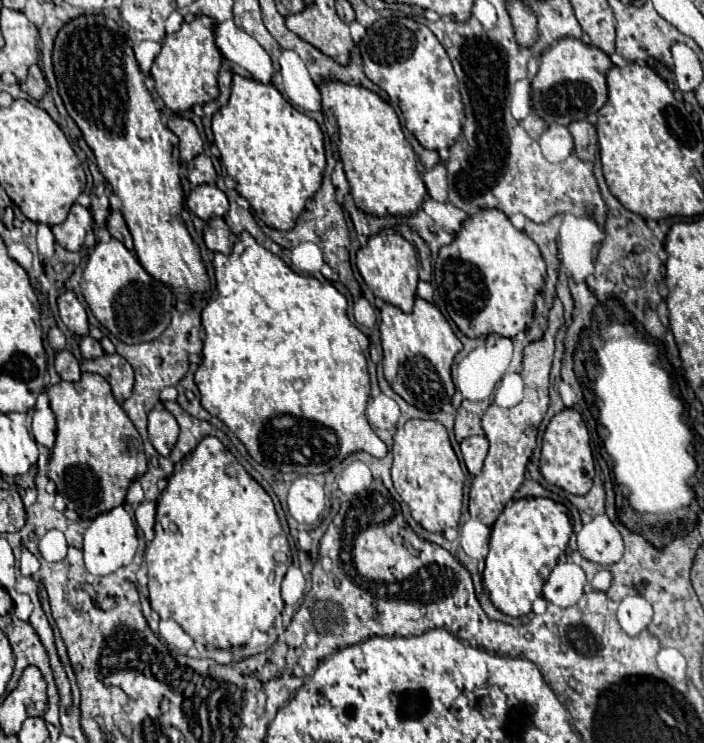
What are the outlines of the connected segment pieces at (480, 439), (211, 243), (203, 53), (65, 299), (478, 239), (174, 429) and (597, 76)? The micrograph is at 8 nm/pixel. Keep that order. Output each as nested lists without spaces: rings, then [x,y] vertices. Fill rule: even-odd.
[[[468,436],[460,442],[460,452],[464,458],[464,464],[472,476],[480,474],[482,462],[488,454],[488,440],[486,436]]]
[[[210,218],[206,222],[206,228],[204,228],[204,242],[210,250],[214,252],[222,252],[222,254],[230,254],[232,250],[232,232],[230,228],[226,226],[224,218]]]
[[[192,16],[190,20],[182,22],[182,28],[178,32],[166,34],[162,42],[162,50],[156,56],[150,72],[164,104],[176,114],[192,108],[194,104],[216,100],[220,94],[216,78],[222,64],[222,54],[216,46],[216,26],[216,18],[212,16]]]
[[[64,288],[64,292],[58,296],[58,310],[62,322],[78,336],[88,334],[88,320],[86,320],[86,310],[84,304],[78,300],[74,290]]]
[[[486,208],[472,216],[468,216],[454,240],[440,248],[438,260],[434,264],[434,282],[442,300],[446,302],[446,310],[456,326],[470,338],[486,336],[486,334],[500,334],[514,338],[516,332],[524,330],[526,316],[534,312],[536,294],[544,288],[544,274],[546,264],[538,246],[520,230],[512,226],[508,216],[502,210]]]
[[[164,406],[152,408],[152,412],[148,414],[148,434],[150,434],[152,446],[162,456],[170,456],[170,452],[178,440],[178,432],[180,432],[180,428],[178,428],[176,418]]]
[[[562,38],[540,54],[538,72],[532,78],[530,106],[548,124],[568,126],[578,120],[594,118],[608,100],[606,74],[612,68],[610,58],[594,46],[584,46],[578,38]]]

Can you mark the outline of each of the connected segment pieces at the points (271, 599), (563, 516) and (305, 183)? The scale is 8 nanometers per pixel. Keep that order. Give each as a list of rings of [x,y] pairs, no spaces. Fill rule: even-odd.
[[[206,436],[196,448],[194,452],[190,452],[188,456],[184,456],[176,466],[172,476],[168,478],[168,486],[166,490],[160,494],[158,502],[156,502],[156,526],[154,526],[154,540],[150,542],[150,546],[146,548],[146,568],[148,568],[148,588],[150,588],[150,604],[152,608],[160,614],[162,620],[174,620],[182,626],[182,630],[186,634],[190,634],[194,638],[194,642],[206,644],[206,642],[216,642],[218,646],[242,646],[250,640],[254,630],[270,630],[274,618],[282,612],[284,602],[280,598],[280,582],[282,582],[288,567],[292,564],[292,560],[276,560],[276,554],[284,554],[286,558],[290,558],[290,546],[288,546],[288,538],[282,530],[282,524],[278,520],[276,508],[272,498],[266,494],[266,490],[244,470],[244,466],[224,448],[224,444],[216,438],[216,436]]]
[[[520,498],[508,502],[492,526],[490,552],[482,574],[490,602],[508,616],[526,616],[532,610],[532,602],[542,596],[542,586],[564,554],[570,534],[572,524],[564,504],[552,498]]]
[[[234,74],[232,96],[228,104],[214,114],[212,132],[226,172],[238,184],[238,194],[242,194],[250,202],[252,210],[266,226],[276,230],[292,230],[300,214],[306,210],[308,200],[312,200],[316,190],[320,188],[322,174],[326,168],[324,136],[316,120],[294,108],[272,84],[262,84]]]

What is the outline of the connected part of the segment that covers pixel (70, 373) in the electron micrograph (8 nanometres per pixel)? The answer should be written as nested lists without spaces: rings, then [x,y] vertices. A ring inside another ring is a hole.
[[[56,350],[56,372],[60,374],[62,380],[68,380],[68,382],[80,380],[80,374],[82,374],[78,360],[68,350]]]

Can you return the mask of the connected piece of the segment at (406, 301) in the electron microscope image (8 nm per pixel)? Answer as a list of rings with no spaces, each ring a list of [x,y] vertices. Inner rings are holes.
[[[386,228],[380,230],[378,234],[372,234],[368,238],[368,244],[358,250],[356,266],[364,282],[374,292],[374,296],[398,306],[404,312],[412,310],[418,284],[418,258],[416,258],[416,248],[400,232]]]

